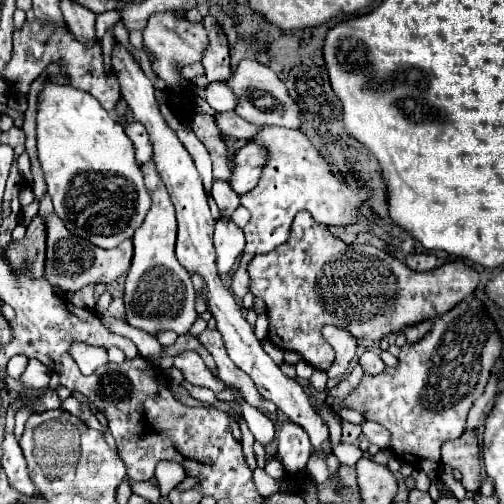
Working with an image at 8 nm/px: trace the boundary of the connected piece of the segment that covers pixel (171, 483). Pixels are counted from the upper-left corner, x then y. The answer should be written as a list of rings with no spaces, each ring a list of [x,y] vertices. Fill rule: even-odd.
[[[163,460],[160,461],[155,470],[161,496],[169,493],[186,477],[185,471],[180,464]]]

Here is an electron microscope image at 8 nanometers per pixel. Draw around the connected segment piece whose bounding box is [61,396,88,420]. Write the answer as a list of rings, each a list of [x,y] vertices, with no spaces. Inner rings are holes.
[[[74,396],[62,401],[61,408],[71,414],[76,414],[76,416],[82,420],[88,417],[88,415],[86,416],[85,414],[85,412],[87,412],[86,409],[83,409],[82,404]]]

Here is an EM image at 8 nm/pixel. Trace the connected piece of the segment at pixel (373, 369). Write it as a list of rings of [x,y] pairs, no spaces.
[[[371,350],[363,352],[359,356],[359,364],[363,366],[365,374],[379,374],[379,372],[385,370],[385,362],[381,360],[381,356],[377,352],[371,352]]]

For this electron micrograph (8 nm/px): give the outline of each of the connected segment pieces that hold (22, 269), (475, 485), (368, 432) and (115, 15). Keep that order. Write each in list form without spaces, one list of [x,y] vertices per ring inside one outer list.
[[[39,216],[27,226],[23,240],[11,240],[3,250],[5,260],[17,274],[33,274],[35,278],[43,276],[43,252],[45,252],[45,234],[43,220]]]
[[[467,428],[461,438],[445,442],[441,446],[441,460],[449,468],[457,468],[463,474],[463,486],[467,492],[475,494],[481,488],[481,458],[477,430]]]
[[[365,420],[361,428],[363,428],[363,434],[369,438],[369,442],[377,444],[379,448],[383,448],[383,450],[385,450],[385,448],[389,448],[389,446],[391,446],[391,432],[389,432],[387,428],[383,428],[381,424]]]
[[[115,10],[97,14],[97,36],[101,38],[105,34],[105,30],[113,28],[117,22],[119,22],[119,12],[115,12]]]

